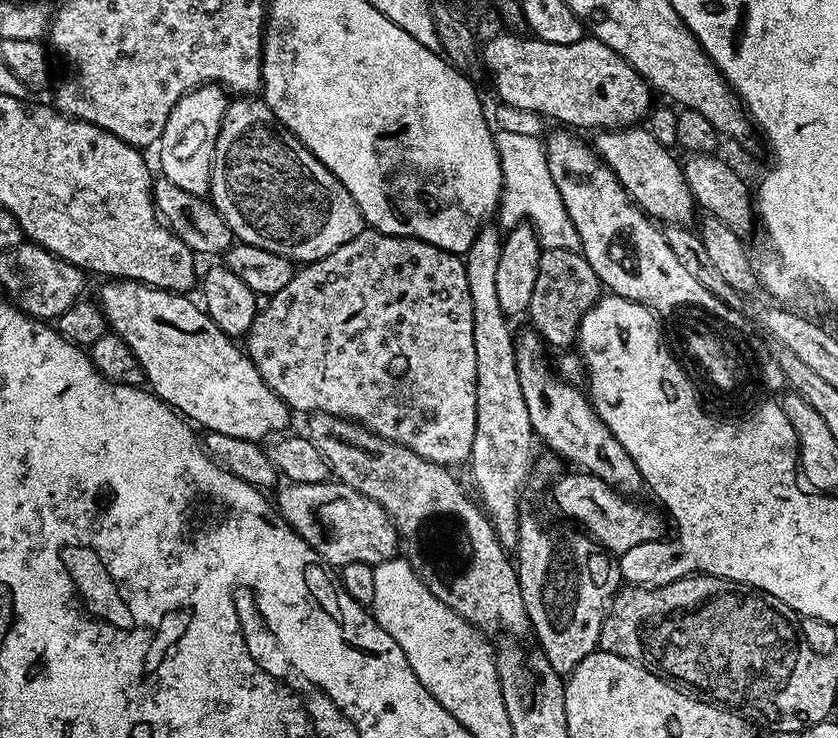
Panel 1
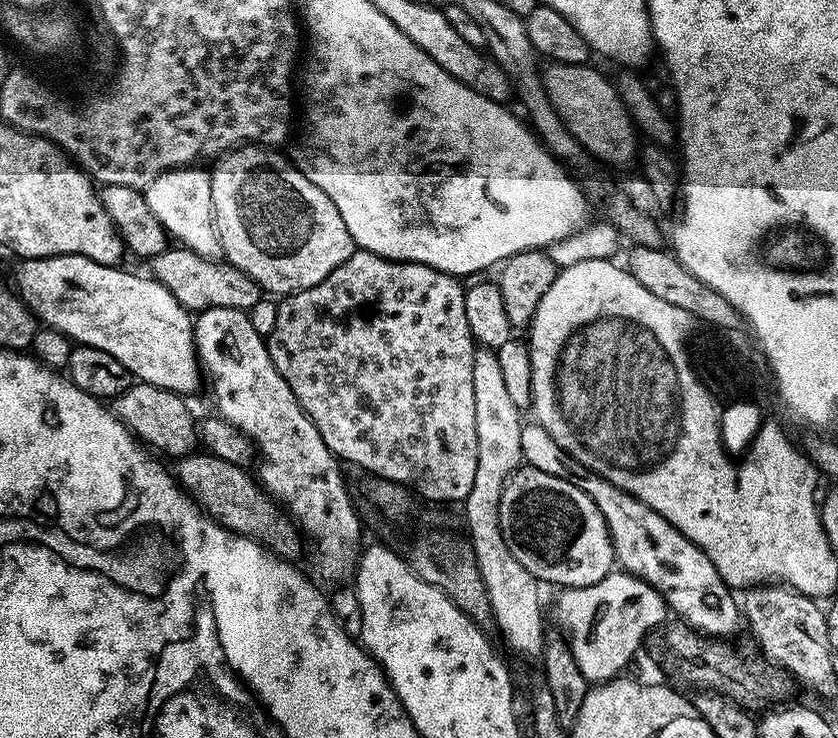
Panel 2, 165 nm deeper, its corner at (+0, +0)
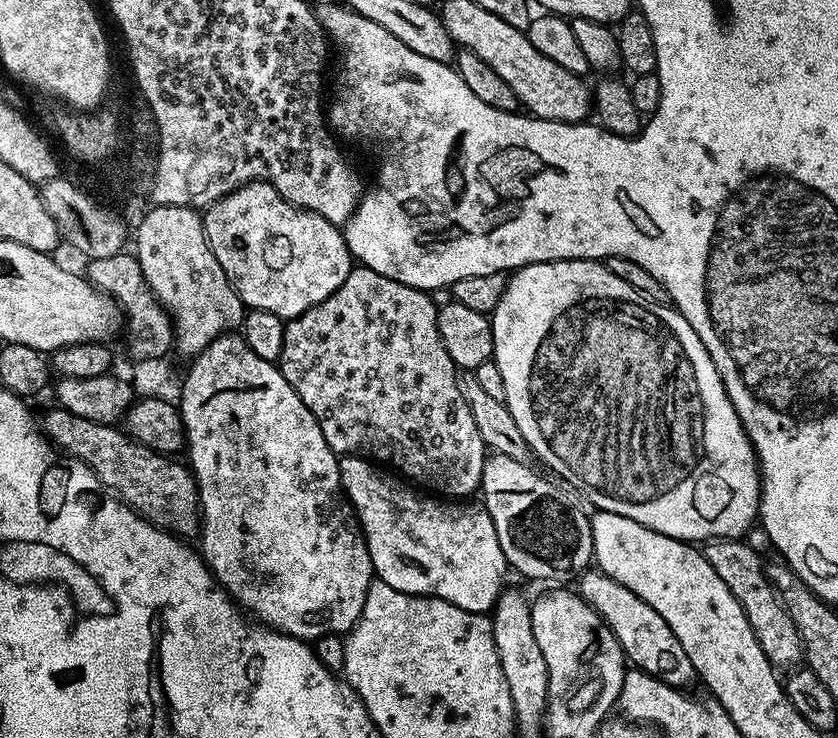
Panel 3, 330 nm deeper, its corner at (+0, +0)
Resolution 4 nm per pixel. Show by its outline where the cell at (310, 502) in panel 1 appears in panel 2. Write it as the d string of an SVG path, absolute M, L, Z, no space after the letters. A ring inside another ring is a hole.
M193 454L175 461L174 475L177 484L196 501L202 512L208 513L217 524L257 540L277 556L294 558L300 548L301 533L297 525L282 511L281 505L271 499L259 483L247 476L239 464L231 464L217 456Z

